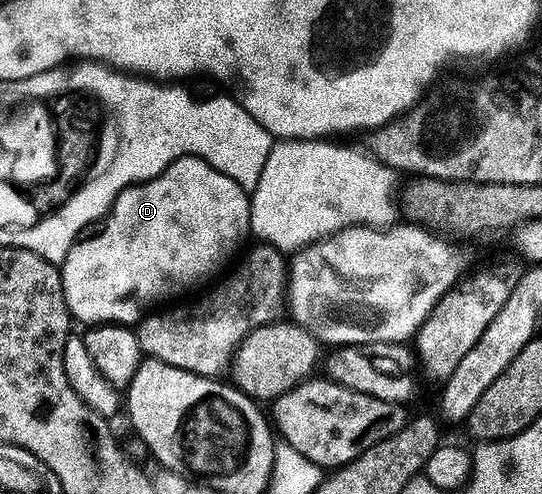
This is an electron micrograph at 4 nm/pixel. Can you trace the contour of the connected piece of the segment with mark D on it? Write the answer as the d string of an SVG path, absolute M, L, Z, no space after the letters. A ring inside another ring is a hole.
M183 158L178 160L159 178L149 182L141 182L139 186L132 186L128 190L123 190L116 198L116 203L108 211L108 217L103 219L99 223L98 229L92 233L81 237L79 242L74 243L62 264L64 295L66 296L68 310L77 323L85 322L85 327L88 328L94 326L126 326L132 328L153 309L151 306L155 302L164 302L167 298L182 293L183 290L192 290L195 286L202 285L207 278L214 277L235 256L236 249L240 246L240 238L249 237L252 234L252 199L249 191L243 190L230 176L216 171L214 167L206 164L202 159Z

